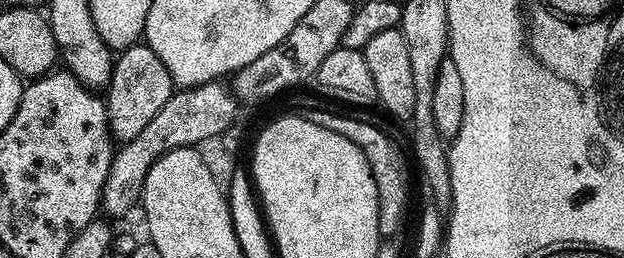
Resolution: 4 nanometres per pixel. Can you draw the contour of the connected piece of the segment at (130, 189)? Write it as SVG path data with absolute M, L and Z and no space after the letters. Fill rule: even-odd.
M222 80L175 91L174 96L164 102L160 114L156 114L156 118L144 126L139 136L125 141L117 149L110 173L102 187L101 211L107 212L107 217L126 216L133 208L135 211L142 199L144 178L148 178L148 170L152 170L156 161L174 148L192 148L204 143L206 139L221 137L224 133L222 131L237 118L238 107L240 101L233 87Z

